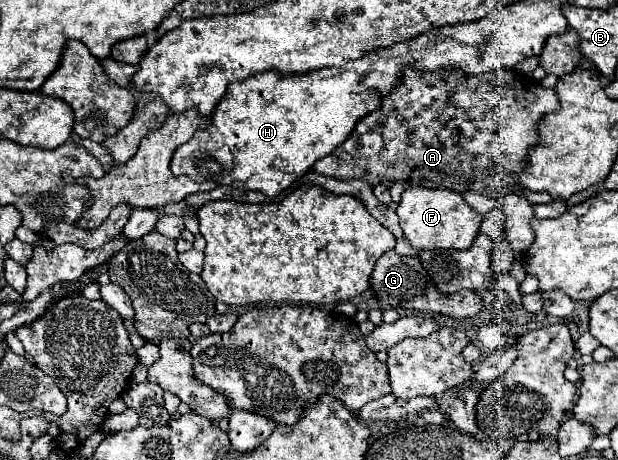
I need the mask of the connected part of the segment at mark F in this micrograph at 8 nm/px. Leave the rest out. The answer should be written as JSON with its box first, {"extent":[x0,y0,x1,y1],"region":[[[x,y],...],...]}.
{"extent":[397,185,483,251],"region":[[[423,185],[407,187],[403,191],[399,207],[397,207],[397,215],[399,215],[405,237],[417,251],[467,249],[475,241],[475,237],[479,233],[479,225],[483,221],[481,215],[477,215],[459,193],[447,191],[441,187],[431,189],[431,187],[423,187]]]}

